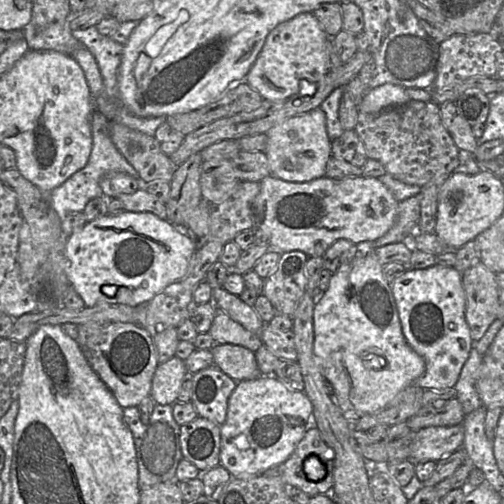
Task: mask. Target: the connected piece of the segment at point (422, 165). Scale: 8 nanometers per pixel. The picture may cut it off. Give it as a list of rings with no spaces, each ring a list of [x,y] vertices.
[[[411,100],[379,113],[358,112],[354,131],[364,144],[366,155],[379,161],[387,173],[410,185],[423,187],[436,175],[448,177],[460,165],[459,149],[444,127],[439,105]]]

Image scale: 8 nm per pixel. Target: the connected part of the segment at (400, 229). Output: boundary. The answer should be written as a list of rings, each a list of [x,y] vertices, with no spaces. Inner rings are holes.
[[[422,191],[415,196],[399,202],[397,217],[393,227],[382,237],[374,241],[374,247],[403,242],[406,237],[418,231],[421,198]]]

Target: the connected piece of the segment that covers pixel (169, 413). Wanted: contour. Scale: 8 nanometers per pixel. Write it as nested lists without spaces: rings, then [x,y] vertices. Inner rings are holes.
[[[155,404],[147,424],[141,421],[138,407],[124,408],[123,413],[124,421],[133,435],[140,490],[176,480],[176,470],[183,456],[179,440],[180,426],[173,418],[173,405]]]

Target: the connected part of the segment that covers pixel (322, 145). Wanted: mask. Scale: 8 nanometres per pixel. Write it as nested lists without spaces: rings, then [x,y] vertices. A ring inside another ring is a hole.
[[[317,107],[304,114],[291,117],[271,128],[267,133],[265,155],[271,175],[287,182],[309,182],[325,176],[331,157],[331,140],[326,130],[325,113]]]

